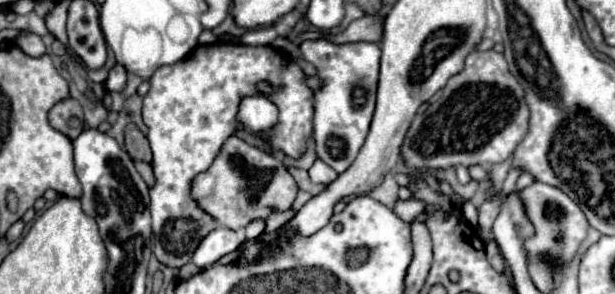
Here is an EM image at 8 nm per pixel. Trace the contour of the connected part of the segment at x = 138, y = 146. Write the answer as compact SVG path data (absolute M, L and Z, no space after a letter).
M128 124L126 130L124 130L124 146L126 146L126 152L132 160L142 160L142 162L152 162L152 152L150 152L150 144L146 140L146 136L138 130L136 124Z

